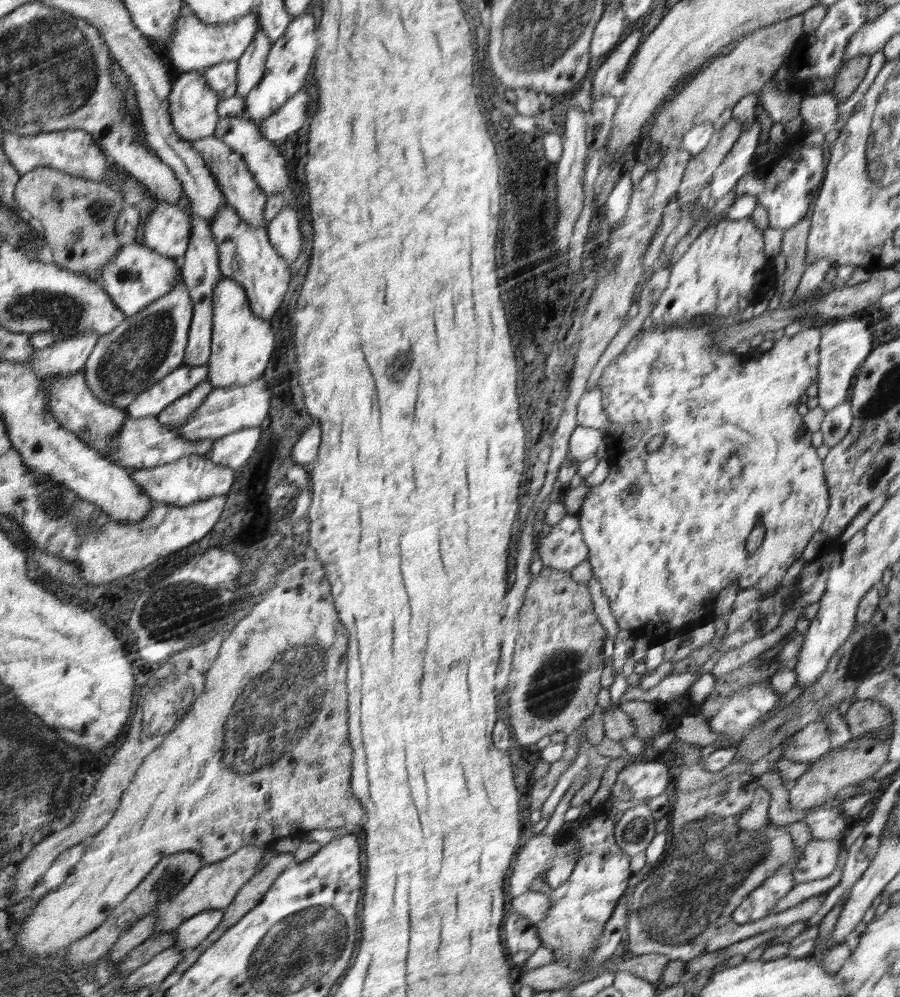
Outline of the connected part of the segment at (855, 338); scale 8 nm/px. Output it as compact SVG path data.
M843 320L834 321L834 326L828 326L822 335L822 342L819 344L819 368L818 368L818 405L825 411L836 408L846 401L852 378L856 370L866 362L867 356L872 352L872 334L866 326L866 320Z

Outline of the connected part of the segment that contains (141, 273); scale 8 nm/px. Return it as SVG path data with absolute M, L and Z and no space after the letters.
M126 242L111 262L104 265L94 281L110 295L125 317L142 312L149 304L166 297L176 287L180 276L180 260L162 255L145 244Z

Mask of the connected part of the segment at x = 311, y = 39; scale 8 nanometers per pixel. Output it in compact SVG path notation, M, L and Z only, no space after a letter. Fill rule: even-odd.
M308 11L302 16L294 17L284 35L272 43L268 53L262 79L252 88L246 98L246 112L252 122L267 120L276 114L284 104L304 86L308 70L314 62L314 56L319 52L319 38L317 38L316 18Z

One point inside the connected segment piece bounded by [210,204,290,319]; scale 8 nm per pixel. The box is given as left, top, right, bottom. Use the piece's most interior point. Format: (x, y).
(246, 254)

